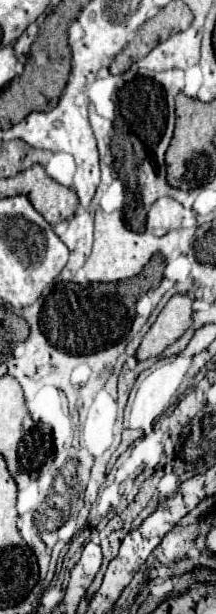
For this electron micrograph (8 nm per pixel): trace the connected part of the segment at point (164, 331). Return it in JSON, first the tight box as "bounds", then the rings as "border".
{"bounds":[136,295,192,361],"border":[[[174,295],[160,311],[154,325],[144,335],[138,347],[136,359],[144,361],[150,357],[158,357],[166,347],[170,347],[176,339],[180,339],[190,327],[192,327],[192,297]]]}

